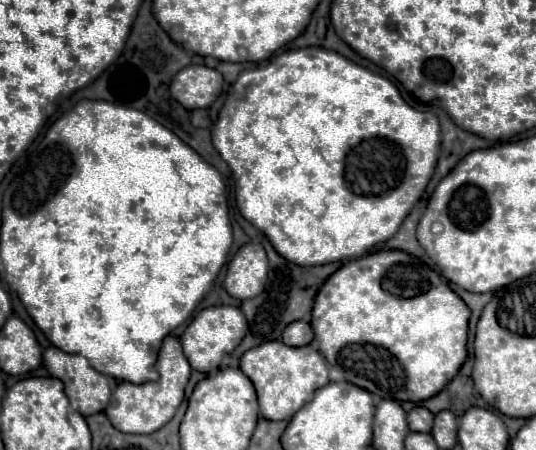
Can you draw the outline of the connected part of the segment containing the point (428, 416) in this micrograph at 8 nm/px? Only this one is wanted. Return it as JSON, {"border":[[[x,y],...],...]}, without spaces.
{"border":[[[417,405],[417,407],[413,407],[413,409],[407,413],[407,423],[409,423],[409,429],[411,429],[411,431],[429,433],[431,427],[433,427],[433,413],[431,413],[427,407]]]}

